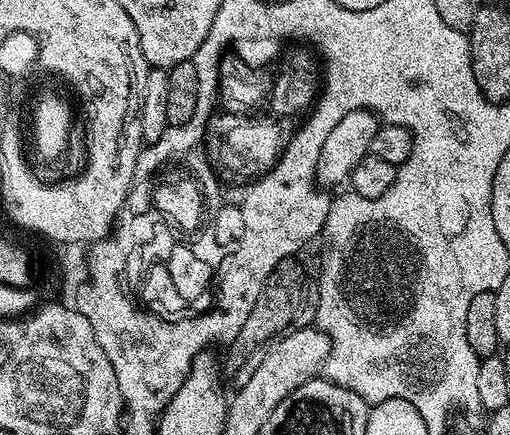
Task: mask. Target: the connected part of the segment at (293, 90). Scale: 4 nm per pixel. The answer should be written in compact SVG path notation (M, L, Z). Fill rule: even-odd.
M289 34L289 38L277 42L277 50L269 46L269 58L261 58L261 62L249 62L249 58L241 54L237 42L217 46L217 70L213 70L213 93L217 97L220 95L220 74L225 74L225 58L237 58L241 66L249 66L249 70L257 70L257 74L265 78L265 94L261 94L259 108L271 119L271 130L289 130L294 134L305 130L305 126L317 118L317 110L321 110L321 102L325 102L322 92L329 72L329 58L325 58L325 50L321 50L313 38L305 38L305 34Z

